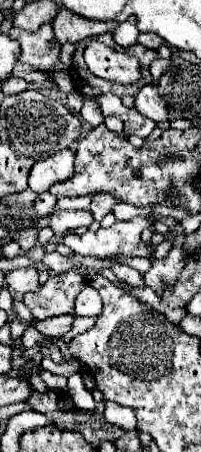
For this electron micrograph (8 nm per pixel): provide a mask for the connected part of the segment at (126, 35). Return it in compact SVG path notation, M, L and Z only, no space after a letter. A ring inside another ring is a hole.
M129 17L127 21L119 23L119 27L113 31L113 39L121 47L135 45L137 43L137 35L139 35L139 29L137 29L137 23L135 23L135 17Z

